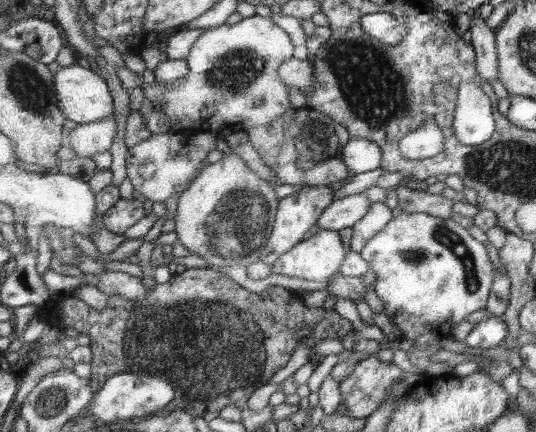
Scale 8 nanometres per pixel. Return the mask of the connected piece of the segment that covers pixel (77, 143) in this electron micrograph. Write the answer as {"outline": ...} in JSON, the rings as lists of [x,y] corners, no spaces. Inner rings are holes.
{"outline":[[[115,111],[108,118],[92,123],[78,125],[67,134],[68,144],[77,157],[93,157],[96,153],[109,151],[115,139],[119,124]]]}

